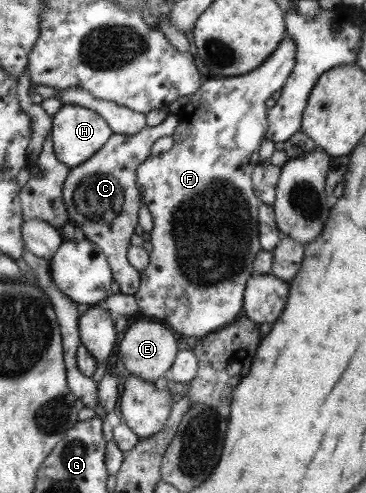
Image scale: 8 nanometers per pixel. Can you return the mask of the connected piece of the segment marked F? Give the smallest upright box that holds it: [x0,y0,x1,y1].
[134,37,298,339]

